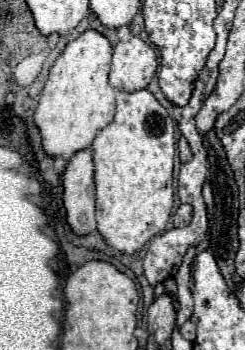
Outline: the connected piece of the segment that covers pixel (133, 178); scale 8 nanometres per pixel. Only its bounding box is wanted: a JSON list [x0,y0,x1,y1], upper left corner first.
[91,90,175,254]

